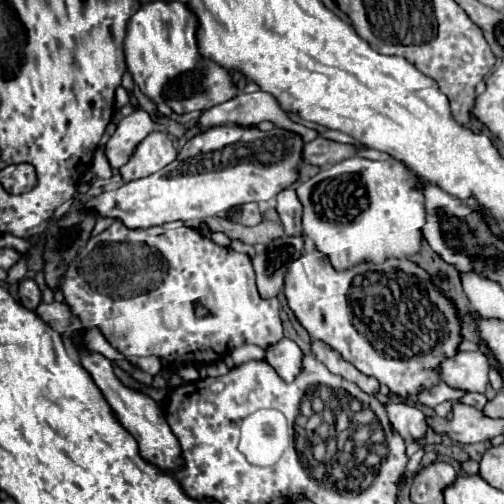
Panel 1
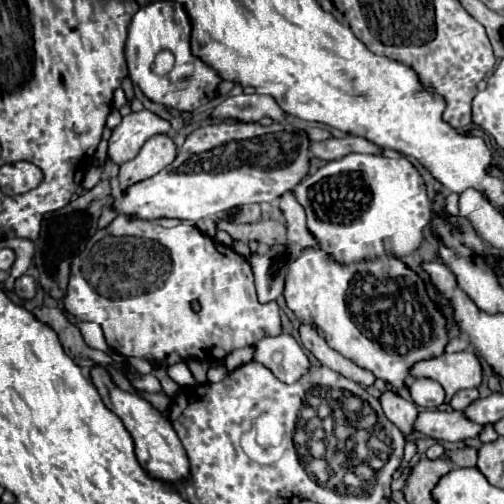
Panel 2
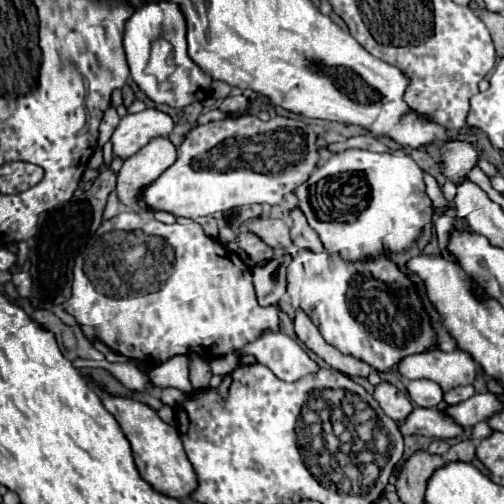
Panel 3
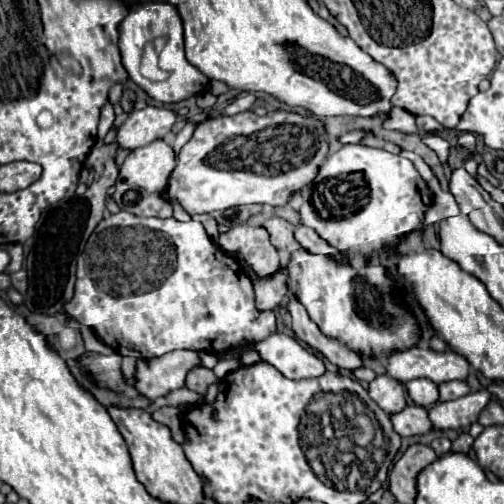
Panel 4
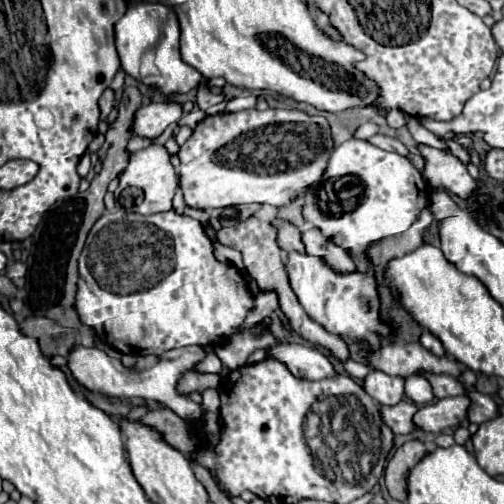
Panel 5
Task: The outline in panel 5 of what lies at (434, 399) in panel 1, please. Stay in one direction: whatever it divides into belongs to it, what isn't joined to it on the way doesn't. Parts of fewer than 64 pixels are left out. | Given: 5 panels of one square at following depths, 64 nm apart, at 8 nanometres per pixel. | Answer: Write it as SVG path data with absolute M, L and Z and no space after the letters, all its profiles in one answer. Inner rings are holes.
M408 376L406 386L404 386L404 394L406 394L406 398L410 398L418 406L424 406L434 398L432 388L428 388L428 380L424 380L422 376Z

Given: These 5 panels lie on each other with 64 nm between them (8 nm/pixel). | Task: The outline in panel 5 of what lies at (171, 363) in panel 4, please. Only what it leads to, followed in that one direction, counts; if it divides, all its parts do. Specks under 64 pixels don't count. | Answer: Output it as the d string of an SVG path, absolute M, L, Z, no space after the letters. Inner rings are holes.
M76 344L68 354L68 368L76 382L84 386L90 392L100 392L106 396L138 396L144 400L158 400L166 404L172 412L176 412L184 420L202 420L202 406L196 402L190 402L190 398L182 398L176 394L176 382L182 372L192 370L194 364L198 364L204 358L202 346L188 346L188 348L176 348L168 350L160 356L140 356L134 368L124 368L118 358L110 358L98 348L86 348L82 344Z

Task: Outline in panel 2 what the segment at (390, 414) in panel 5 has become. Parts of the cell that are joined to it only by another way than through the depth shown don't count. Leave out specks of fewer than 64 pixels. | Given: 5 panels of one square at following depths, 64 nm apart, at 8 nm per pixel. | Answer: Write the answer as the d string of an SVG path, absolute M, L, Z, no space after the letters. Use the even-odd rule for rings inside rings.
M422 410L414 422L414 432L426 434L434 440L446 440L446 442L476 438L480 430L482 430L480 424L472 424L458 410L452 410L452 412Z

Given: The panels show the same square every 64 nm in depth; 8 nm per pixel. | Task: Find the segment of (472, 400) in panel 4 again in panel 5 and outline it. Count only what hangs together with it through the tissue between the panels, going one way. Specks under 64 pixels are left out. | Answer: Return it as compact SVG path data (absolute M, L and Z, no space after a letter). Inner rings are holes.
M464 396L442 398L438 402L418 408L412 422L420 430L438 434L446 428L458 428L466 420L464 408L468 408L468 400L464 400Z

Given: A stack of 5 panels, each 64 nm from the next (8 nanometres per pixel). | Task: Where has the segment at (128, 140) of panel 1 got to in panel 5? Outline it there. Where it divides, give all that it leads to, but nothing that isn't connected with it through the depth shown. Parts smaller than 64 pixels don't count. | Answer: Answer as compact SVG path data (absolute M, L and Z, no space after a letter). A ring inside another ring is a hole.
M150 102L136 112L132 124L134 132L144 138L156 138L172 122L178 122L182 116L182 106L178 102Z

